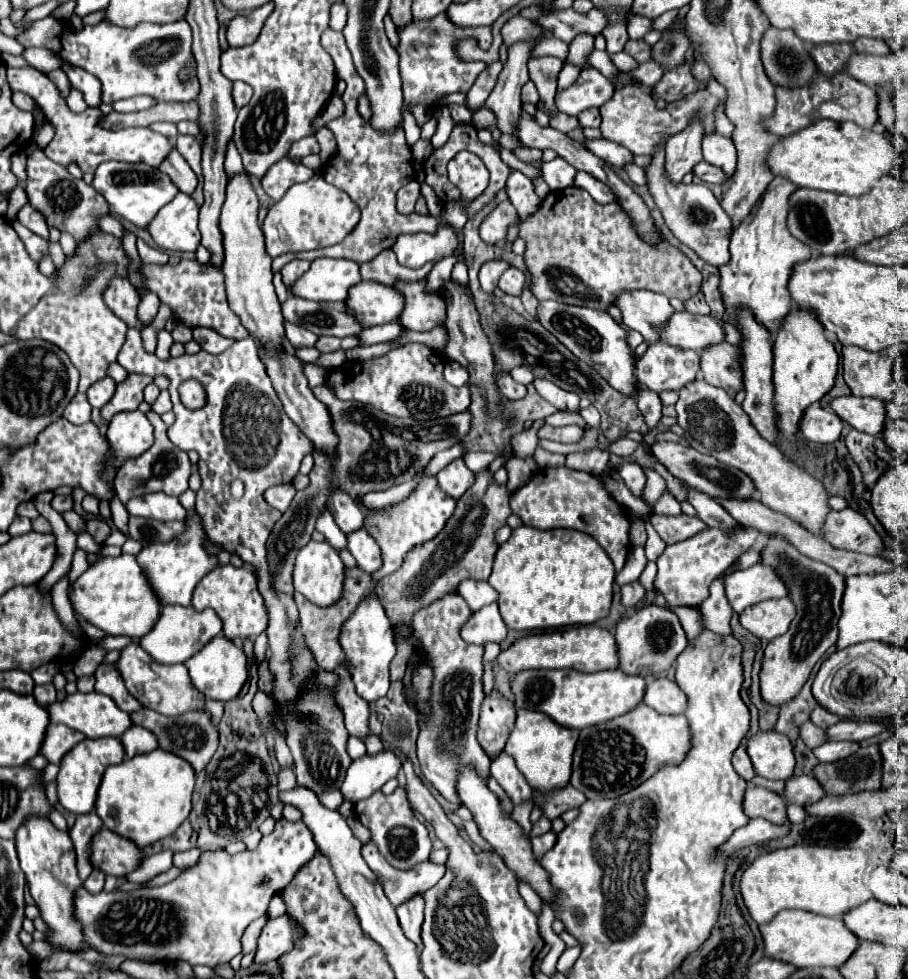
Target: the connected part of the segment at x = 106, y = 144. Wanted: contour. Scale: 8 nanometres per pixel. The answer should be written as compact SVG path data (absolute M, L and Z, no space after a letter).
M8 68L8 84L10 88L18 88L20 92L30 94L42 106L46 120L54 126L54 132L56 132L44 152L50 160L62 166L68 166L68 162L72 160L72 162L78 162L82 172L92 172L92 174L98 168L98 164L106 160L144 162L152 168L158 168L164 162L164 156L168 156L168 152L172 152L174 148L174 144L166 136L150 128L124 128L124 130L102 128L100 120L104 118L104 114L98 108L86 108L82 114L74 114L66 106L56 84L52 84L52 80L46 74L34 68Z

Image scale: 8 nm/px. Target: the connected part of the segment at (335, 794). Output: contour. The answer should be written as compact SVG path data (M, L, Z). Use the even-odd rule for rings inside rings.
M339 789L326 790L326 792L323 792L318 797L320 802L322 802L324 806L328 806L330 810L336 810L343 802L343 797Z

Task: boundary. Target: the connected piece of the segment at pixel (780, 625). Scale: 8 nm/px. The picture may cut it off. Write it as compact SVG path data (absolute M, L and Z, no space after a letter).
M774 598L748 606L740 614L740 624L758 638L774 640L788 630L794 616L796 608L790 598Z

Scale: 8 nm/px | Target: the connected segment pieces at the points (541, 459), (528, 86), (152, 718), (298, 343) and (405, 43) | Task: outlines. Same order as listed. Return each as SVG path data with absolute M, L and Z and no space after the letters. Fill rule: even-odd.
M536 448L532 458L538 466L564 466L564 462L566 462L564 454L552 454L552 452L546 452L542 448Z
M532 80L526 82L524 88L522 88L522 102L530 102L530 104L538 104L540 102L538 92L536 92L536 86L532 84Z
M140 708L130 714L130 720L134 726L148 728L152 734L156 734L160 750L172 752L172 754L188 760L188 764L192 764L196 774L200 774L206 768L208 760L214 756L218 742L220 742L220 732L212 724L212 718L206 712L206 708L200 708L196 712L186 712L184 716L160 716L158 712L152 712L148 708Z
M284 322L284 328L286 328L286 338L290 340L290 344L294 348L310 348L310 346L316 346L318 342L318 336L296 326L296 324L288 324Z
M438 14L432 20L412 20L408 22L404 28L396 28L396 34L400 38L400 44L396 46L396 52L400 56L400 76L402 76L402 90L404 90L404 104L410 108L414 104L424 104L428 108L436 108L440 106L440 100L452 92L468 92L472 88L472 84L476 82L478 74L486 70L486 62L460 62L454 56L452 44L458 38L468 38L474 36L478 38L478 44L482 50L488 50L492 44L492 28L490 26L480 26L480 28L470 28L468 32L460 30L456 24L452 24L452 20L448 20L448 14Z

